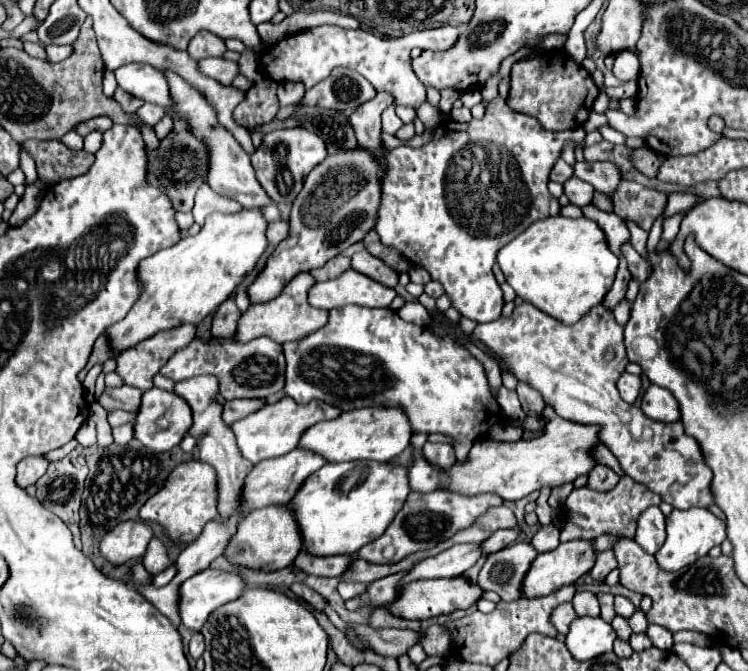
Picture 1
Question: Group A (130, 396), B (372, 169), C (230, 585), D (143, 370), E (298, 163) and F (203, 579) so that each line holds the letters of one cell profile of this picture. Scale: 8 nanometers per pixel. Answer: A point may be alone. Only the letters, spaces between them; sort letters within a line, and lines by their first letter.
A
B
C F
D
E

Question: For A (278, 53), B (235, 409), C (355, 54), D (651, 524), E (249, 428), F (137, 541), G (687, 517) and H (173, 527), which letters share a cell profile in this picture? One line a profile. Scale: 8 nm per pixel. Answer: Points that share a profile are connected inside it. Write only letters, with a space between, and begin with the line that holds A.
A C
B
D
E
F
G
H

